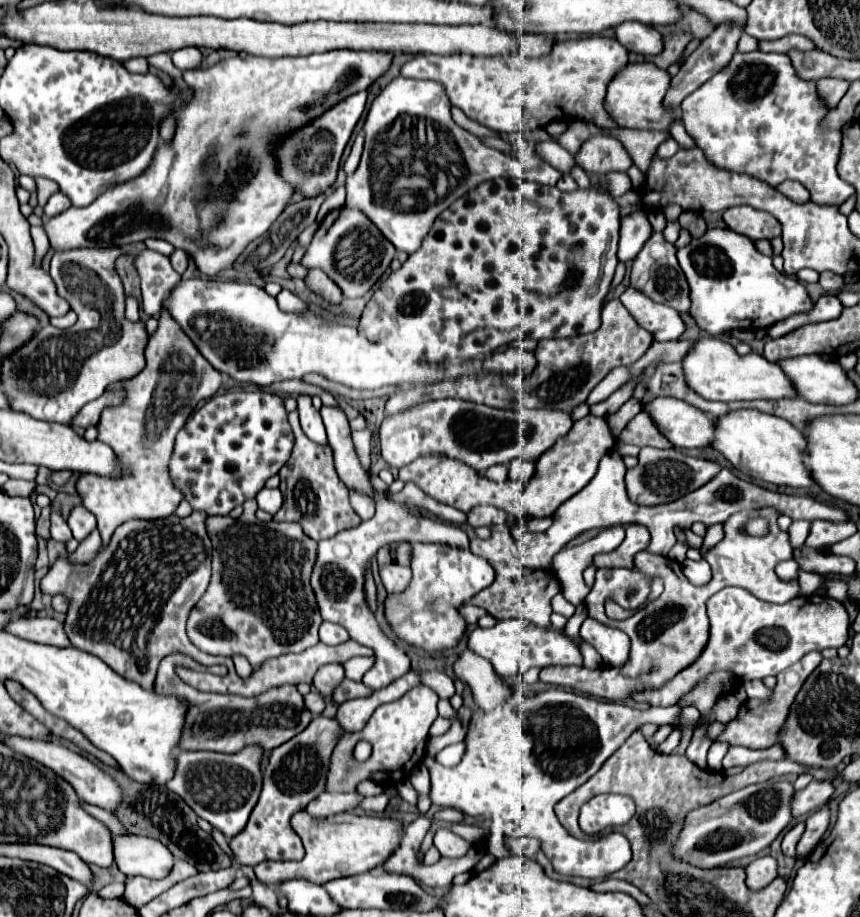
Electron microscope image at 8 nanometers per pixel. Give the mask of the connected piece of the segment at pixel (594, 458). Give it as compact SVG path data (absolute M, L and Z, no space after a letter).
M583 417L573 425L573 431L565 435L565 439L557 439L553 449L545 451L541 459L537 459L535 475L523 486L517 481L507 479L503 483L495 483L465 467L459 459L445 459L445 455L425 455L409 463L399 471L403 483L417 483L421 491L433 495L433 499L441 503L449 503L465 513L475 505L491 505L505 510L515 520L528 517L551 517L561 503L579 493L597 473L599 459L611 451L615 445L615 437L611 435L607 421L603 417Z

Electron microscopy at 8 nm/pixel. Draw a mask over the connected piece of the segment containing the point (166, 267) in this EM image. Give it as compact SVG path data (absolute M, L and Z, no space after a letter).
M141 249L135 257L135 269L141 277L143 311L151 317L159 317L159 307L169 287L173 287L181 277L173 271L169 259L157 251Z

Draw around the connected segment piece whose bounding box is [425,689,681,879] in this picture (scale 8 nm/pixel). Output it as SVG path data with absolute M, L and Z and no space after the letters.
M561 689L539 691L533 697L527 697L523 691L515 691L501 707L493 711L481 711L479 707L473 711L469 729L465 735L465 755L461 763L455 767L443 767L431 763L431 757L425 757L425 765L431 773L431 791L429 799L439 807L453 807L461 813L473 817L501 817L505 821L509 835L519 837L535 837L541 841L541 849L551 861L553 869L561 875L579 875L579 877L607 877L629 863L631 847L625 836L611 831L598 840L582 840L573 837L561 827L553 805L583 785L589 777L593 777L603 763L625 743L625 739L635 731L641 723L655 725L673 725L679 719L681 707L631 707L625 703L599 701L587 695L577 695Z

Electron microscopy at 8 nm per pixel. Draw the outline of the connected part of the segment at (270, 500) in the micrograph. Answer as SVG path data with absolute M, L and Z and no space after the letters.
M263 487L255 499L257 499L259 509L263 509L271 515L275 515L281 509L281 503L283 503L281 491L279 489L267 489L267 487Z

